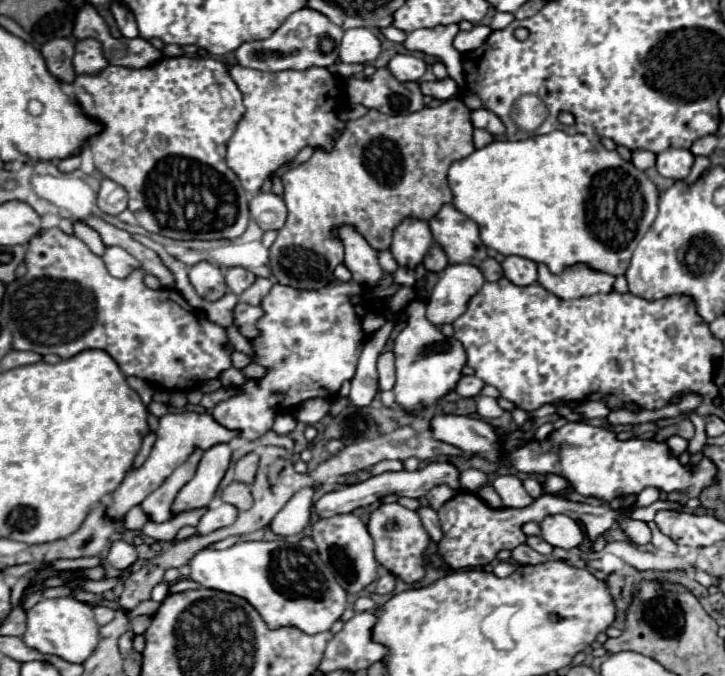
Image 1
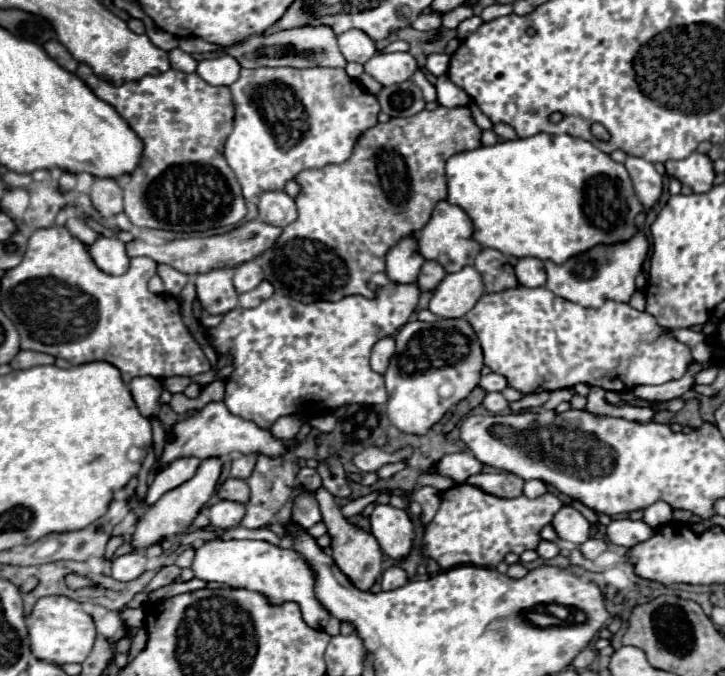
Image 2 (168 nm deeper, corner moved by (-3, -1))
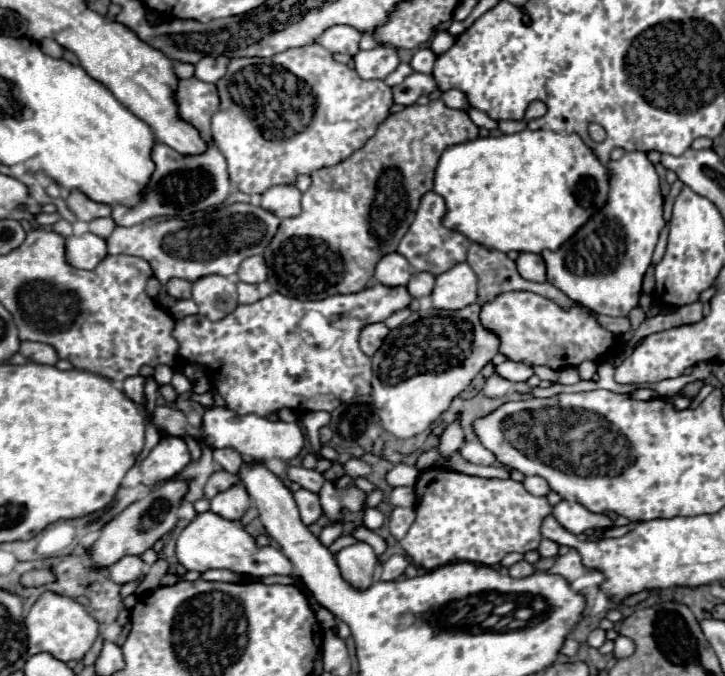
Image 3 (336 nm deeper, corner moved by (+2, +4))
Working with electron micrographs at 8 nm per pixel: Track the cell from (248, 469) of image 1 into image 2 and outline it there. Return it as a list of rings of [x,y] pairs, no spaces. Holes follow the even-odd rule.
[[[253,454],[237,458],[231,466],[231,478],[241,478],[241,480],[249,478],[253,468],[255,468],[255,460],[257,460],[257,456],[253,456]]]

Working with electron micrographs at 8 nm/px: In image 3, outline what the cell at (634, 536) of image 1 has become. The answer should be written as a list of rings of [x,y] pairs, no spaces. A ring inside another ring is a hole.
[[[560,501],[558,505],[554,505],[552,515],[556,517],[556,521],[568,529],[574,535],[584,533],[586,529],[606,529],[612,527],[612,521],[604,514],[590,513],[588,509],[584,509],[578,503],[570,503],[570,501]]]

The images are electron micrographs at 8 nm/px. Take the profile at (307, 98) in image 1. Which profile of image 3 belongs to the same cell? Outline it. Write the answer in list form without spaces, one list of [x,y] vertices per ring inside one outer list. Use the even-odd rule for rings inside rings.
[[[312,43],[298,49],[278,53],[270,59],[240,57],[230,59],[226,75],[216,83],[220,93],[220,109],[212,117],[212,137],[220,153],[226,157],[230,181],[242,193],[264,193],[274,185],[294,183],[296,175],[330,167],[360,149],[390,113],[392,91],[384,81],[364,81],[358,73],[334,61],[332,53]]]

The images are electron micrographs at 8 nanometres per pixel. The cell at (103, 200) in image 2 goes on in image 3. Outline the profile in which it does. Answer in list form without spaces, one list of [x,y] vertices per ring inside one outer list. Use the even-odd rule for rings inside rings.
[[[72,191],[68,197],[68,207],[70,211],[80,219],[80,221],[92,221],[96,217],[110,217],[112,207],[106,203],[96,203],[82,191]]]

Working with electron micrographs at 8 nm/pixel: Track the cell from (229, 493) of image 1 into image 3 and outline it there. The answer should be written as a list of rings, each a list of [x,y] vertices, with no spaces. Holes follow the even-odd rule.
[[[216,471],[210,479],[208,479],[208,485],[204,487],[204,495],[208,495],[208,499],[212,499],[214,495],[234,487],[234,485],[240,485],[240,477],[238,475],[232,475],[228,471]]]

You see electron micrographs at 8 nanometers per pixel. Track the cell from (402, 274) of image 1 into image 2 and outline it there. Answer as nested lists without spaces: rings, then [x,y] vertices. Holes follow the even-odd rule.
[[[385,284],[375,290],[375,298],[345,296],[339,302],[315,302],[301,304],[279,292],[269,300],[263,300],[257,308],[235,308],[223,316],[219,326],[207,328],[213,348],[219,354],[233,358],[233,374],[225,380],[225,406],[231,414],[251,420],[261,428],[271,428],[281,416],[301,416],[309,420],[317,414],[333,412],[347,404],[383,404],[387,392],[383,388],[383,376],[369,366],[369,354],[377,340],[393,336],[403,324],[407,324],[419,302],[417,284]]]

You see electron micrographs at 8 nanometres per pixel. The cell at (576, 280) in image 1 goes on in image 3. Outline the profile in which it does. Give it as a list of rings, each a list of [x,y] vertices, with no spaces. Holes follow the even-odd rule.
[[[624,153],[622,159],[610,161],[608,169],[612,171],[608,207],[598,211],[558,251],[546,249],[542,251],[542,257],[546,261],[548,281],[572,301],[582,303],[600,315],[624,317],[640,299],[642,277],[652,261],[658,235],[664,227],[664,201],[658,173],[646,153]]]

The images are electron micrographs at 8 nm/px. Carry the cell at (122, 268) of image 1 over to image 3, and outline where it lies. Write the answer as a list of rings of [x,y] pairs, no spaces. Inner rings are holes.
[[[84,233],[82,237],[68,237],[66,239],[66,259],[70,265],[78,269],[96,269],[96,265],[108,255],[106,239]]]

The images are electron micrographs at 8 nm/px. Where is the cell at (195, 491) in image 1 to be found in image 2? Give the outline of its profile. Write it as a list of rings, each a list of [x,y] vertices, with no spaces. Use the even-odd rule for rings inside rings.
[[[207,458],[207,460],[201,462],[201,466],[197,468],[197,472],[191,480],[187,480],[185,484],[165,492],[155,504],[147,506],[145,512],[139,516],[139,522],[135,524],[135,532],[133,532],[133,538],[131,538],[133,550],[135,552],[145,552],[149,546],[159,544],[159,540],[163,540],[163,538],[187,532],[187,528],[193,524],[193,520],[199,514],[199,510],[203,508],[203,504],[215,492],[219,474],[221,474],[221,460],[219,458]]]

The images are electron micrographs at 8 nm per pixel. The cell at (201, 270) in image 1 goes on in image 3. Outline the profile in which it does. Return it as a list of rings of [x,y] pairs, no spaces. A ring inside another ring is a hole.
[[[206,275],[192,283],[192,299],[200,307],[200,315],[218,321],[238,307],[236,281],[222,275]]]

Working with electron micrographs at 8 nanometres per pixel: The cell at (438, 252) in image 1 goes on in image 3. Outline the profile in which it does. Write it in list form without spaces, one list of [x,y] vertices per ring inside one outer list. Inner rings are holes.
[[[420,271],[420,273],[414,273],[410,283],[406,285],[410,295],[412,297],[424,297],[424,295],[430,295],[432,287],[434,287],[434,275],[430,275],[428,271]]]

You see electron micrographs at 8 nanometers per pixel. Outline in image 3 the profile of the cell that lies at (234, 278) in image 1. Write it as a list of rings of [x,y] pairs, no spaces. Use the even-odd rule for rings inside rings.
[[[254,255],[242,261],[240,269],[238,269],[238,279],[244,283],[262,283],[266,281],[266,263],[264,257]]]

